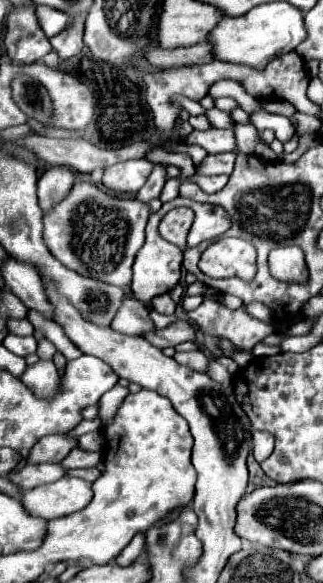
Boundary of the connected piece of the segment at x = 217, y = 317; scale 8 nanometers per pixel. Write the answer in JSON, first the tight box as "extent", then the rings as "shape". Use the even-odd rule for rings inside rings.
{"extent":[188,297,276,349],"shape":[[[204,297],[202,305],[188,313],[190,321],[206,335],[216,335],[232,341],[240,349],[252,349],[276,329],[272,323],[250,317],[244,309],[226,309],[214,297]]]}

